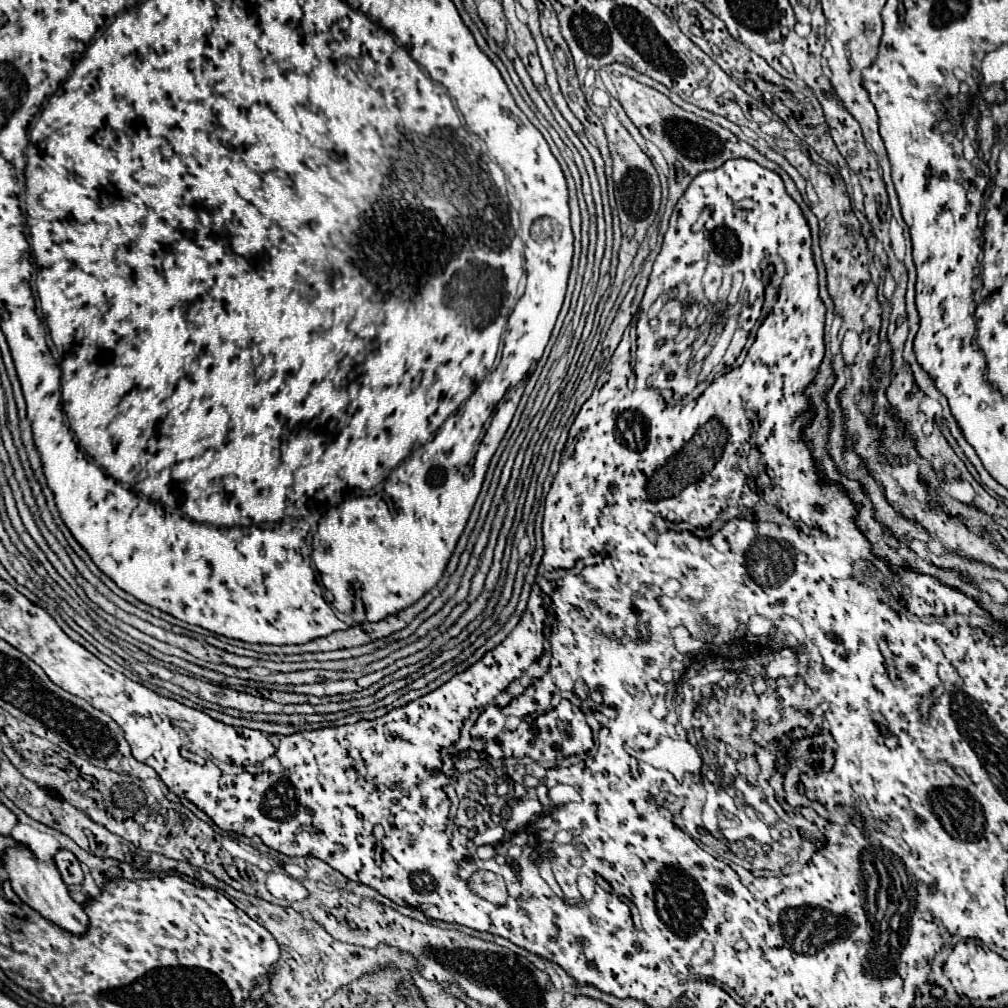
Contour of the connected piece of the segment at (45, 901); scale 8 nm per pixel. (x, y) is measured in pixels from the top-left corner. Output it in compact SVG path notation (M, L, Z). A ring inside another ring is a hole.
M12 848L6 850L6 854L2 856L2 866L8 872L8 880L14 888L14 892L18 894L18 898L28 904L32 910L36 910L40 916L44 916L48 922L52 922L54 926L74 934L74 936L82 936L88 930L88 916L86 912L70 898L66 884L62 882L54 862L40 862L28 848Z

